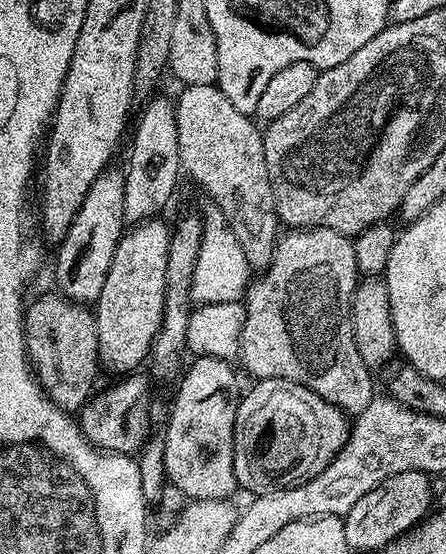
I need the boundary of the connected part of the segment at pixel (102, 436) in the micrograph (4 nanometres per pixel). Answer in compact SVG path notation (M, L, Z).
M142 370L127 373L120 382L85 403L79 411L78 421L84 438L92 446L105 452L127 455L137 453L143 446L149 433L150 384L147 377L149 375Z

